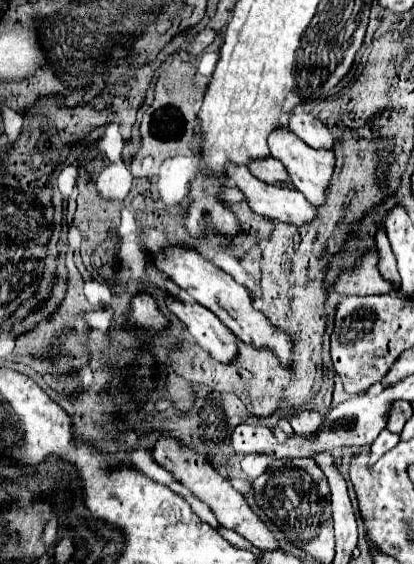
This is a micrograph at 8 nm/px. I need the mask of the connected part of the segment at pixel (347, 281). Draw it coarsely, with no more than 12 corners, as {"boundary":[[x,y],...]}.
{"boundary":[[379,253],[363,259],[333,285],[341,295],[393,293],[381,277]]}

